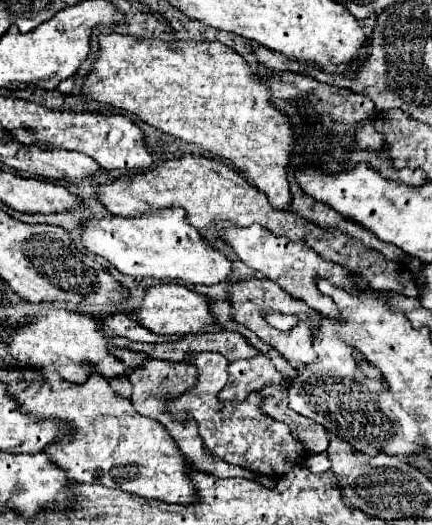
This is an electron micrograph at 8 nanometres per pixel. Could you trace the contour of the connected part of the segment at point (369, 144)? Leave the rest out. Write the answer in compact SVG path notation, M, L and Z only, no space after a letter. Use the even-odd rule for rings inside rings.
M373 120L367 122L365 126L359 126L359 128L357 128L357 136L355 136L353 148L365 148L365 150L377 152L381 146L383 146L383 138L381 138L381 134L373 128Z

